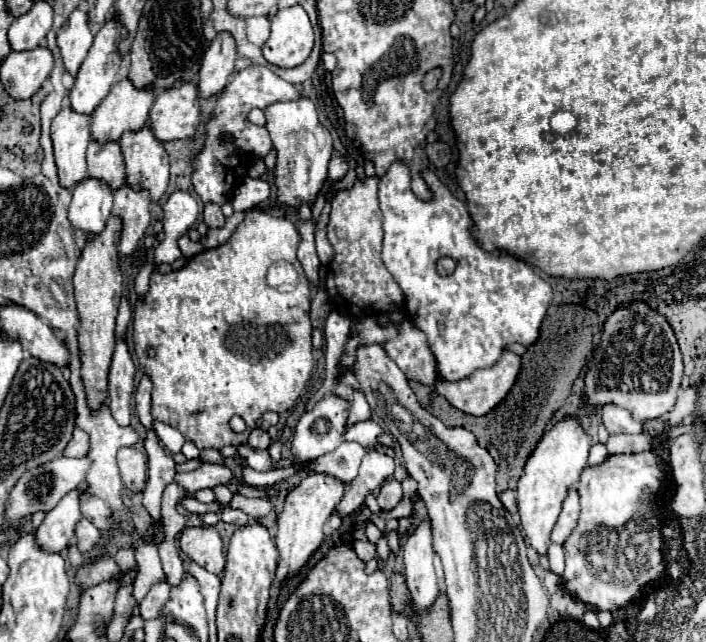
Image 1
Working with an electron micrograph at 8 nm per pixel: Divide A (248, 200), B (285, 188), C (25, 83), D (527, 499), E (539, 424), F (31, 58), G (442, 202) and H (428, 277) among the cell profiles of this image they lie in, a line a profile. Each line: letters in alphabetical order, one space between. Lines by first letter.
A
B
C F
D
E
G H

